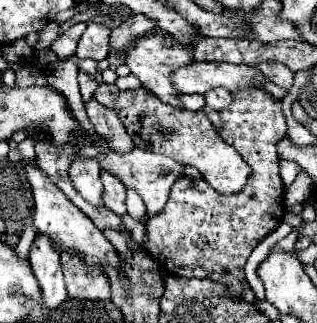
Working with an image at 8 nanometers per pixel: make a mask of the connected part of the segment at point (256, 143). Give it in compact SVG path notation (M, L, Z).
M238 91L232 105L220 113L224 129L220 137L234 145L242 159L252 167L252 177L240 195L220 195L204 179L182 177L174 183L164 211L146 221L148 253L172 275L202 277L228 287L230 299L244 297L244 265L256 245L278 227L284 217L284 185L278 173L276 143L286 135L282 103L270 93Z

